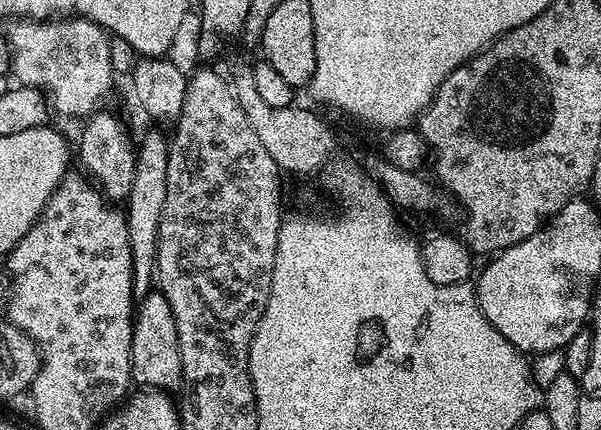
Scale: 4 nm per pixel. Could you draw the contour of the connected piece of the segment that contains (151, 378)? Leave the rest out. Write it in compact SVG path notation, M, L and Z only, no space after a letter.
M149 291L145 297L139 298L134 309L132 323L132 379L140 387L152 391L172 391L182 381L182 355L178 347L178 327L174 323L174 311L170 311L170 303L159 291Z

